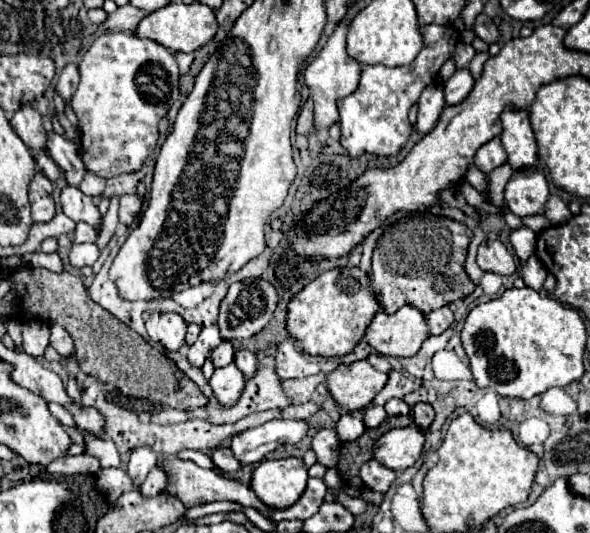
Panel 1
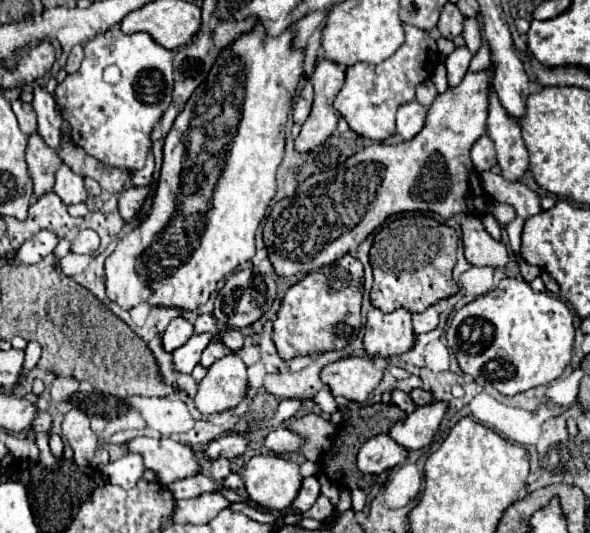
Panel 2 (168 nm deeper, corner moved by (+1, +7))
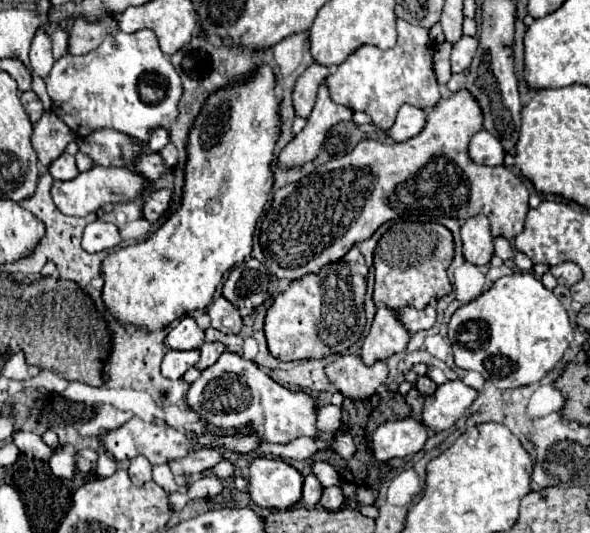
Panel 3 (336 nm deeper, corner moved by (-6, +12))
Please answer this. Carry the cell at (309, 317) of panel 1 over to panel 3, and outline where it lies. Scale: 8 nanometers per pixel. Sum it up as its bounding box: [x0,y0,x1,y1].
[265,246,367,360]

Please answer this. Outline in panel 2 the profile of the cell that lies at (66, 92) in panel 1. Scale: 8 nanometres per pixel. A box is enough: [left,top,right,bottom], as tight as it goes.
[66,45,84,73]

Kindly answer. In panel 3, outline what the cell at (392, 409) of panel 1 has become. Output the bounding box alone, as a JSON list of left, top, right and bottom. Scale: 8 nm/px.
[405,386,423,418]

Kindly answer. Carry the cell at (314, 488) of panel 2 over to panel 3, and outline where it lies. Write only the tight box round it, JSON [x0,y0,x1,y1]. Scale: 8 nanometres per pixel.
[303,474,323,508]

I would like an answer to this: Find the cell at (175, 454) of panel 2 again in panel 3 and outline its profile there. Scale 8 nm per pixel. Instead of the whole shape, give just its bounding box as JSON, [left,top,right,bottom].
[101,416,191,464]

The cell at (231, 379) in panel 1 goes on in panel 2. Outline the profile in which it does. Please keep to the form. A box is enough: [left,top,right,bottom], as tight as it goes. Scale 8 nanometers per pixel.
[194,353,248,413]

